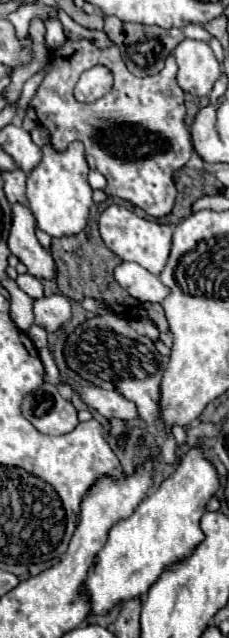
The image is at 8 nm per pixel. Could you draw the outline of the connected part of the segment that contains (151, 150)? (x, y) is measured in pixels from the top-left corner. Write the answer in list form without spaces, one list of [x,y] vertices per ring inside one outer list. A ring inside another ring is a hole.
[[[67,40],[51,54],[49,74],[29,104],[37,110],[39,124],[49,130],[51,144],[57,150],[65,150],[73,140],[81,140],[85,144],[89,168],[107,178],[107,196],[129,200],[131,204],[143,208],[149,216],[159,218],[171,214],[177,198],[173,172],[185,166],[193,154],[189,128],[185,124],[183,90],[179,88],[175,74],[177,64],[173,56],[167,58],[159,74],[137,78],[123,64],[117,46],[99,50],[89,40]],[[93,66],[109,68],[113,72],[115,86],[97,102],[79,104],[73,98],[75,76],[81,76],[81,72]],[[125,124],[135,130],[135,136],[127,132],[121,136],[117,134]]]

